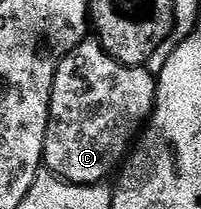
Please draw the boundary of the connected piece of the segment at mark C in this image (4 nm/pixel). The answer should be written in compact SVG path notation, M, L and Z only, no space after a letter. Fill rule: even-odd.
M85 38L71 54L62 58L56 71L56 85L52 87L52 105L44 143L43 167L58 179L71 184L105 183L109 179L107 176L111 177L129 155L138 133L151 117L155 104L156 76L147 67L119 64L95 39Z

